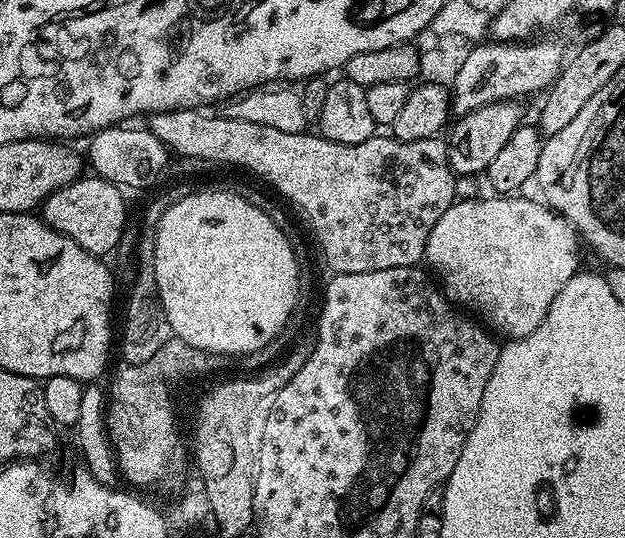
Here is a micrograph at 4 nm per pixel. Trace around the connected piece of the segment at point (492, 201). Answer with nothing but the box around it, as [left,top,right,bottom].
[424,196,580,340]

